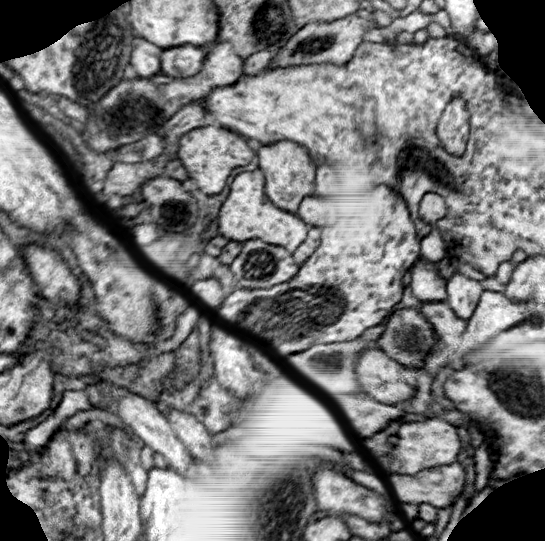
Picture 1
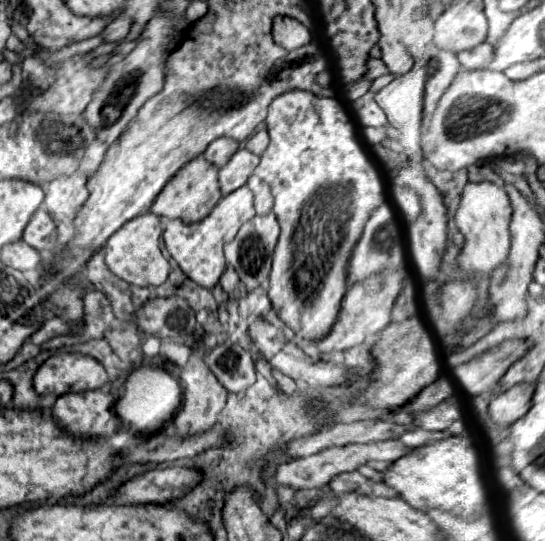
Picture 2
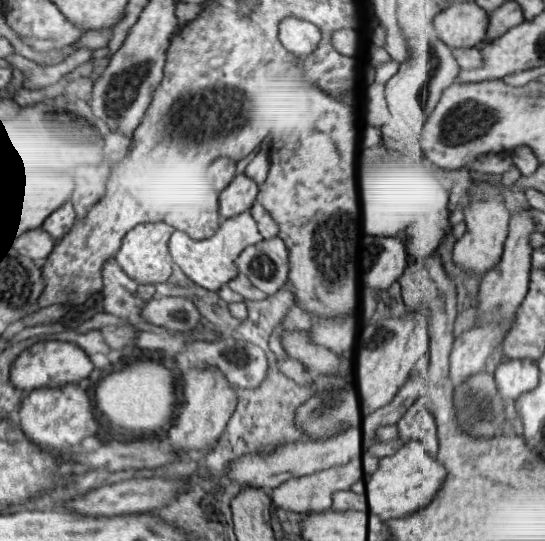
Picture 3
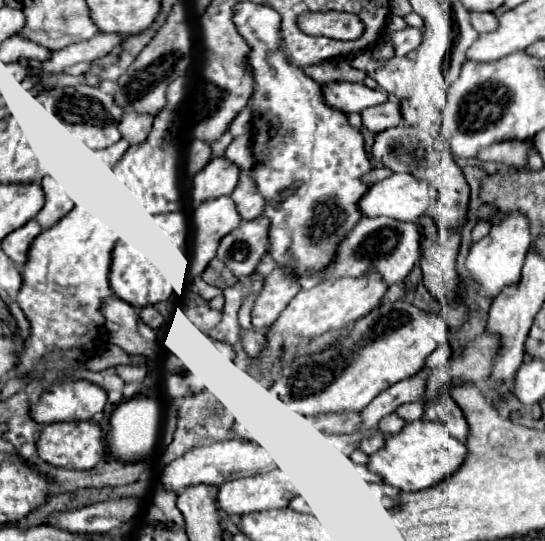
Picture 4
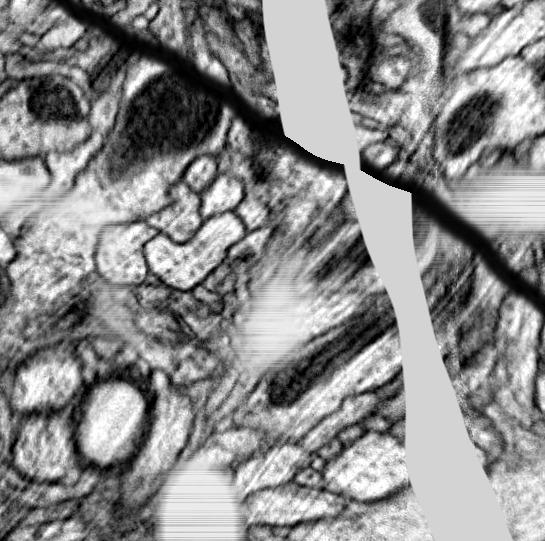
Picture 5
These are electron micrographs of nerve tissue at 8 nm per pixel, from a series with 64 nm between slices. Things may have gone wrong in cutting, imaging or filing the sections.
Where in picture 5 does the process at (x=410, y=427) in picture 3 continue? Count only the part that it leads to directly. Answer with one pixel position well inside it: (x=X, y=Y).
(x=480, y=429)

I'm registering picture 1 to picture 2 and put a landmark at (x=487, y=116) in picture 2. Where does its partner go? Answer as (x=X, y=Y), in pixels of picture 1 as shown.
(x=520, y=393)

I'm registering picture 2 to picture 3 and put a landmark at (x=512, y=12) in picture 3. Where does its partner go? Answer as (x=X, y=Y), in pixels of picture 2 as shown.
(x=514, y=3)

